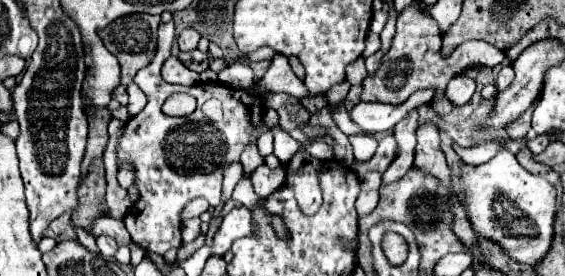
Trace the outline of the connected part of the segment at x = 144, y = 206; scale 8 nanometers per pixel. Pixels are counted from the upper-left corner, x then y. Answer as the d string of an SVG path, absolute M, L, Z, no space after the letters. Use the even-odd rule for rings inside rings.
M174 21L160 23L156 55L152 63L140 69L134 77L134 83L146 93L148 105L126 123L122 141L118 145L118 163L124 163L126 159L134 161L136 183L140 187L140 199L124 219L126 229L134 243L138 243L144 251L154 251L158 255L164 255L168 249L182 245L180 213L184 205L196 197L216 201L218 205L226 167L234 161L240 161L246 145L250 145L262 133L270 131L270 127L264 123L262 97L254 91L232 89L224 83L214 83L214 87L208 83L196 83L190 87L166 83L160 75L160 69L172 49L174 39ZM172 93L188 93L196 97L198 107L194 115L186 119L164 115L162 105ZM250 105L256 105L256 121ZM192 159L194 163L190 163Z

